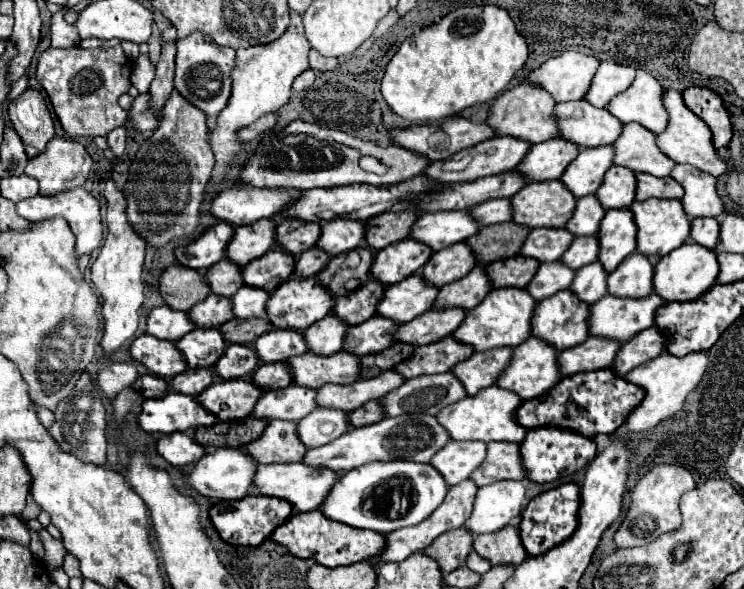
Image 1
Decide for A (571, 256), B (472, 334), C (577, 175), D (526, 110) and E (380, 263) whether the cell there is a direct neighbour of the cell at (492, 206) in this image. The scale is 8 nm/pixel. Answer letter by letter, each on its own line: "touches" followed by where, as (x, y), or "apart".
A: apart
B: apart
C: apart
D: apart
E: apart

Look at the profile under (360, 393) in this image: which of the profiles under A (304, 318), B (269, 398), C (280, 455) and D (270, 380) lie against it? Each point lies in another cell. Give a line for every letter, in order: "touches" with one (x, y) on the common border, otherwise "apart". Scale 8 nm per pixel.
A: apart
B: touches (315, 398)
C: apart
D: apart

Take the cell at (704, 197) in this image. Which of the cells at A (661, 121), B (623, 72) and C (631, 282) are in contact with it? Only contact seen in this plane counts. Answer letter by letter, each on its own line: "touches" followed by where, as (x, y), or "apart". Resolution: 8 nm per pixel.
A: apart
B: apart
C: apart

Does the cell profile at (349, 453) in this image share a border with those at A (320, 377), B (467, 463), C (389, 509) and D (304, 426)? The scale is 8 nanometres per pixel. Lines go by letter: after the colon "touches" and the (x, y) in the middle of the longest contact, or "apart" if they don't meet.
A: apart
B: touches (439, 450)
C: touches (383, 461)
D: touches (329, 442)

